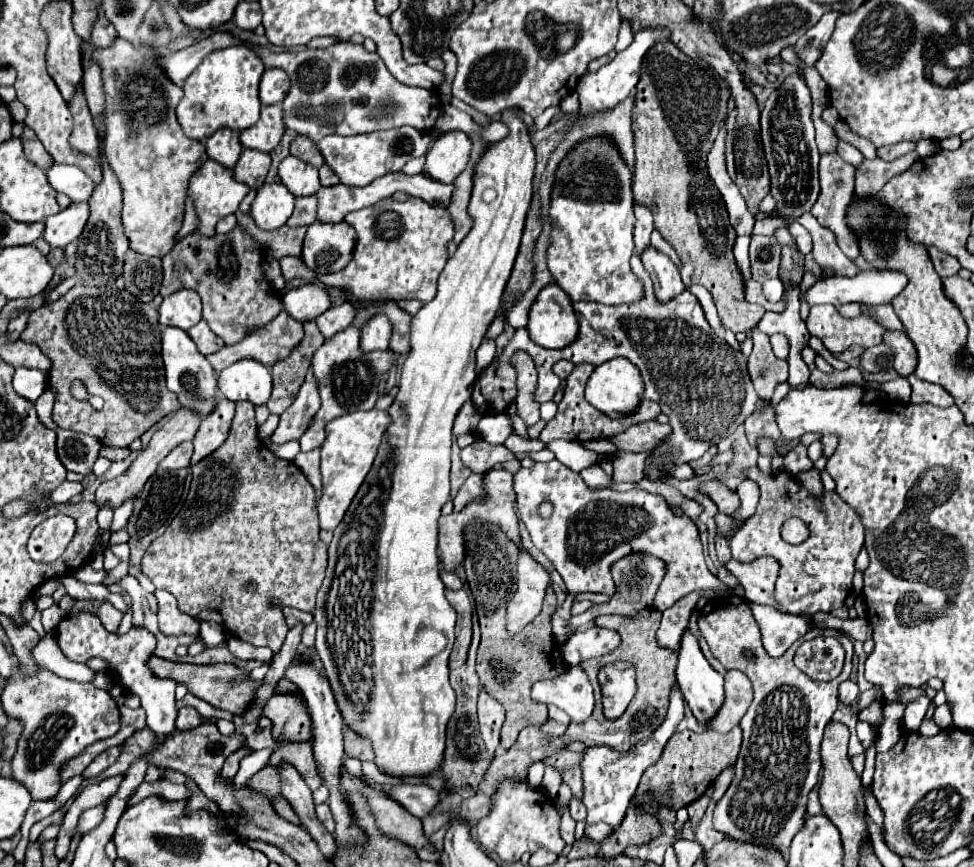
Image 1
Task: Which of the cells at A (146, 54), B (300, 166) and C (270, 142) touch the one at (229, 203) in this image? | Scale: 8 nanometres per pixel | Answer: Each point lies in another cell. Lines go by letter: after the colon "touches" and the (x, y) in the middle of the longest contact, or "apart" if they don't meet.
A: touches (194, 172)
B: apart
C: apart

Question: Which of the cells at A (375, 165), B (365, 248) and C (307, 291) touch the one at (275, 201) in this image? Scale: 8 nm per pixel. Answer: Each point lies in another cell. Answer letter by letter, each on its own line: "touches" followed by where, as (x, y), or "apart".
A: apart
B: apart
C: apart

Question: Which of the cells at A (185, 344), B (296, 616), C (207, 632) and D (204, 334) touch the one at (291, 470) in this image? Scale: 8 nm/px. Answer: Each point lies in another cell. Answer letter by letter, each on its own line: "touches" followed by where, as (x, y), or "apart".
A: apart
B: touches (295, 607)
C: touches (214, 622)
D: apart

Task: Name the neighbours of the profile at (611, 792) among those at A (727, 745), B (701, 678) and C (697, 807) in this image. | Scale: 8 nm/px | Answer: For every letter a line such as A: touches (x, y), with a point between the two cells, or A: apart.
A: touches (652, 764)
B: touches (681, 693)
C: apart

